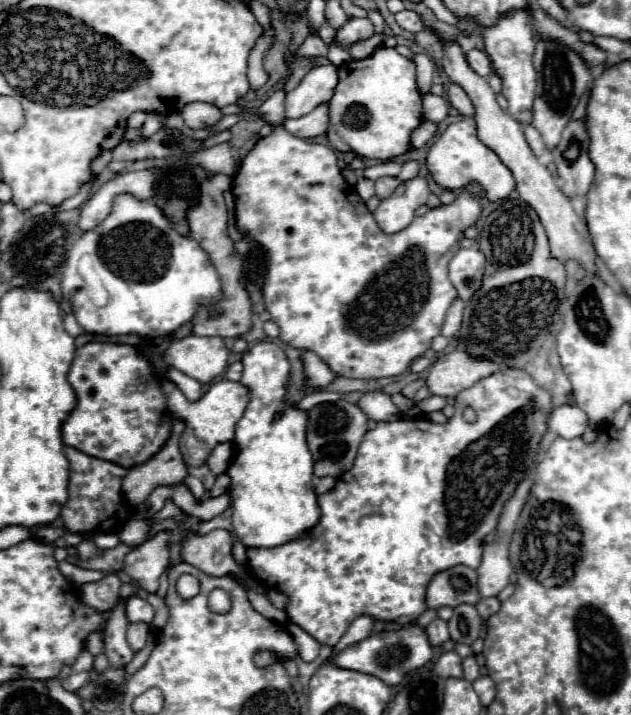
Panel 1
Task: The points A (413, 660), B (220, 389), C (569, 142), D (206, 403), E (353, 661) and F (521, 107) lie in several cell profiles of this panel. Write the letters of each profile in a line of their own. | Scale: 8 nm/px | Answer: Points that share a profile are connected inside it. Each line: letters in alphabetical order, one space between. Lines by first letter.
A E
B D
C
F

